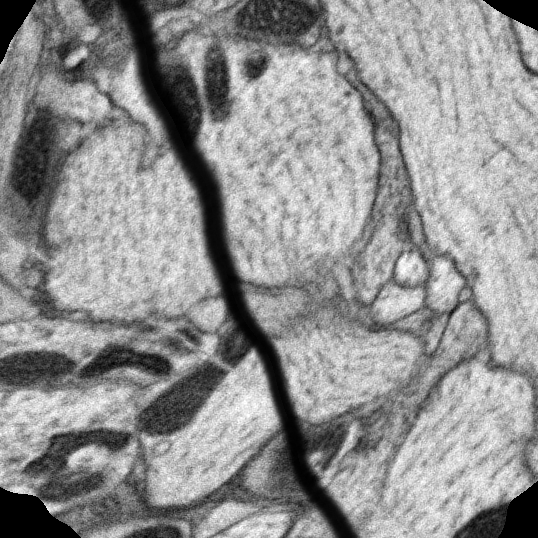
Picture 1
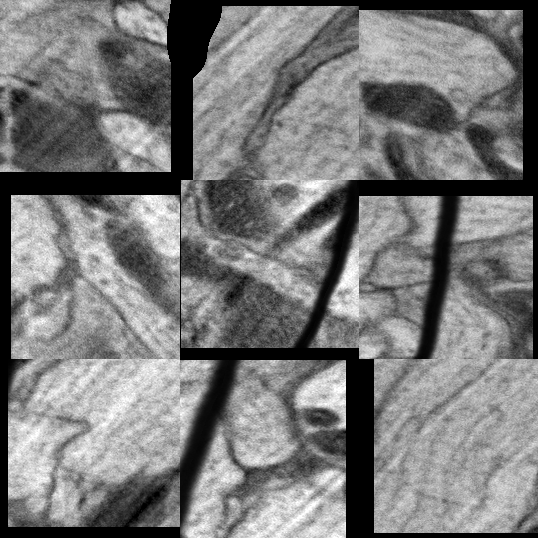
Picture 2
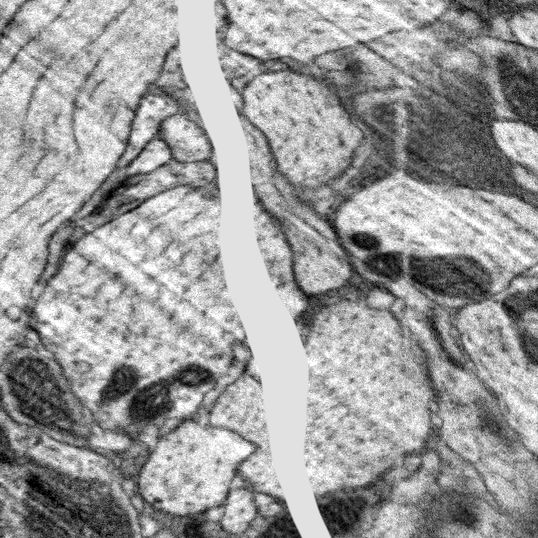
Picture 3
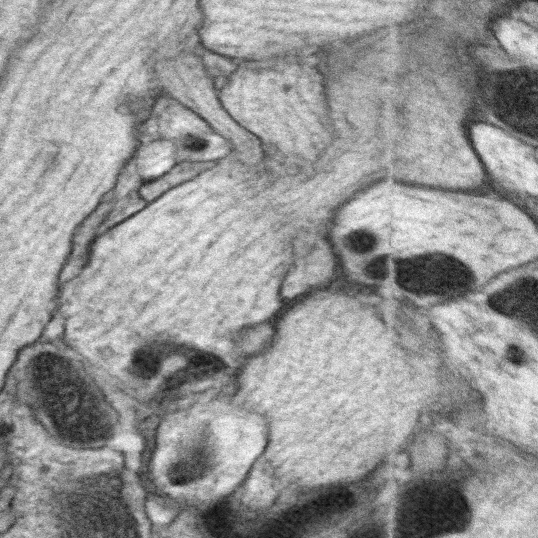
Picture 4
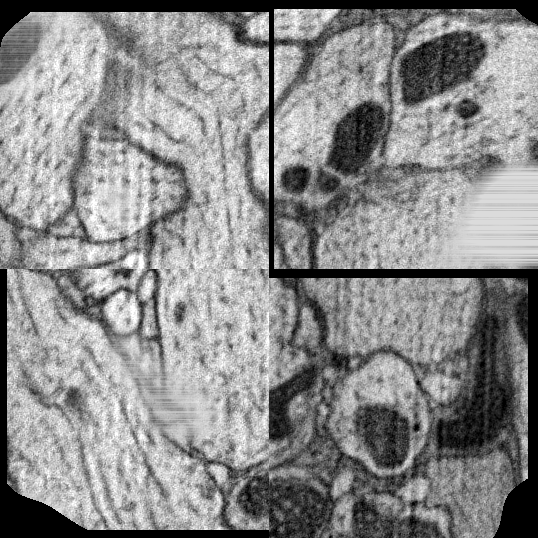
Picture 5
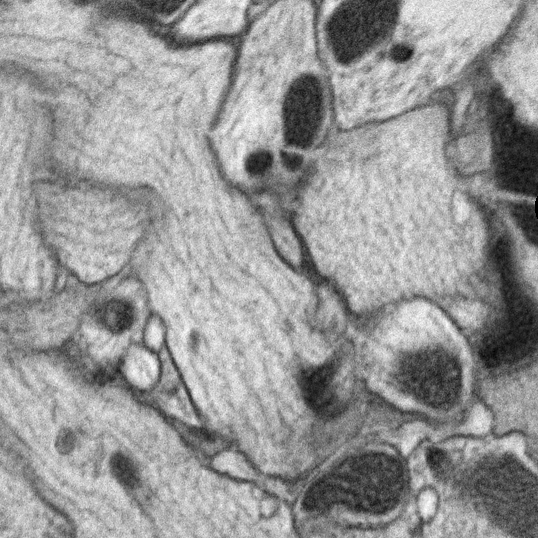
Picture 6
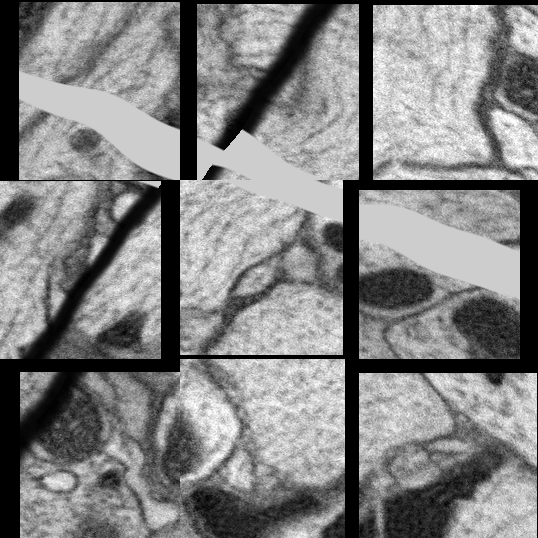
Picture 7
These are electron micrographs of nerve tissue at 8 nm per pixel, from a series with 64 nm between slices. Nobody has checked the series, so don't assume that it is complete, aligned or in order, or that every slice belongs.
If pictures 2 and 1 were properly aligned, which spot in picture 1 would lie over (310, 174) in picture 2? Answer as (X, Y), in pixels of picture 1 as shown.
(284, 94)

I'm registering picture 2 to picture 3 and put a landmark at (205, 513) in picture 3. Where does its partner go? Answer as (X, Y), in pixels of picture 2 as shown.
(32, 495)

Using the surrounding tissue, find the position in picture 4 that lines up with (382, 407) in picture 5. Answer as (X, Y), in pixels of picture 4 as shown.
(216, 440)

